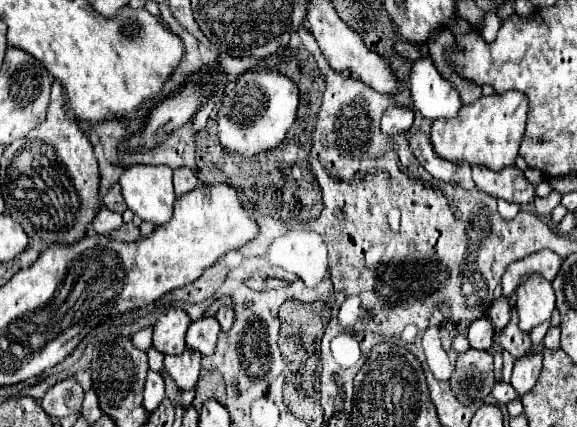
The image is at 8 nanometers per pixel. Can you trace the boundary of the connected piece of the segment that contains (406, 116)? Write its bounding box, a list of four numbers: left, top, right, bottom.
[382,107,414,137]

